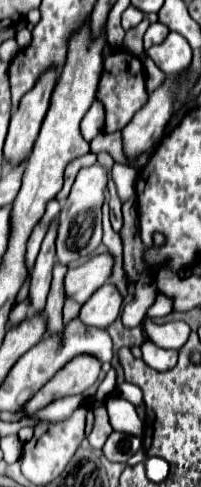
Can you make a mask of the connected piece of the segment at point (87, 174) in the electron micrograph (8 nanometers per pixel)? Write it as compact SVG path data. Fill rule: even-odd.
M100 162L86 166L78 172L72 192L60 212L60 226L58 226L58 240L56 240L58 262L68 266L70 262L86 258L102 242L102 204L106 200L106 194L104 194L106 184L108 184L108 170Z

